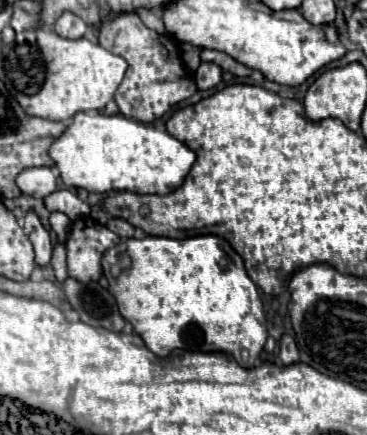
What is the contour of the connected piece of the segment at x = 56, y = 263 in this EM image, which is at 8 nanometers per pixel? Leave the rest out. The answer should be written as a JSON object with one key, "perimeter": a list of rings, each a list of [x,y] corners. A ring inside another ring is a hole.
{"perimeter":[[[56,241],[54,249],[52,249],[50,267],[54,269],[54,275],[60,283],[68,277],[68,273],[66,273],[66,249],[64,249],[64,243],[60,243],[60,241]]]}

